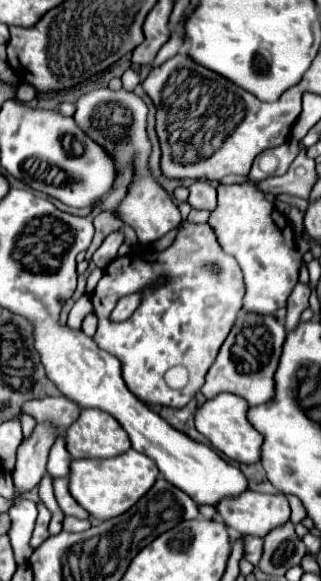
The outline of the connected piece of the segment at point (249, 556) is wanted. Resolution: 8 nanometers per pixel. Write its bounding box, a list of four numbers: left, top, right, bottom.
[243,535,263,565]

